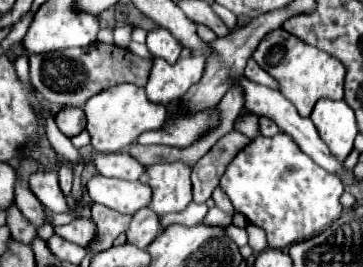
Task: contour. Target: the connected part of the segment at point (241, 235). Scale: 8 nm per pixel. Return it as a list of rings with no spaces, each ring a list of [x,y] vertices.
[[[228,225],[228,227],[224,227],[224,231],[226,231],[226,235],[228,235],[238,247],[242,247],[242,245],[248,243],[248,235],[246,235],[244,229],[240,229],[240,227],[236,227],[236,225]]]

